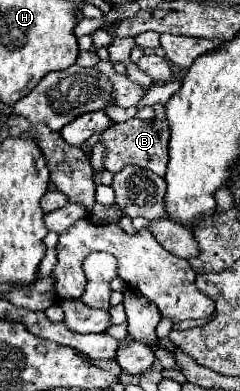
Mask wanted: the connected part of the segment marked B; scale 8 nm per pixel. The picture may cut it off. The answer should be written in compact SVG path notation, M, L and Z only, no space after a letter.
M130 118L122 124L112 124L100 138L106 144L104 168L110 172L120 172L122 166L136 164L136 166L152 170L158 176L164 176L166 164L168 164L168 138L170 138L170 130L166 120L158 122L158 120Z

